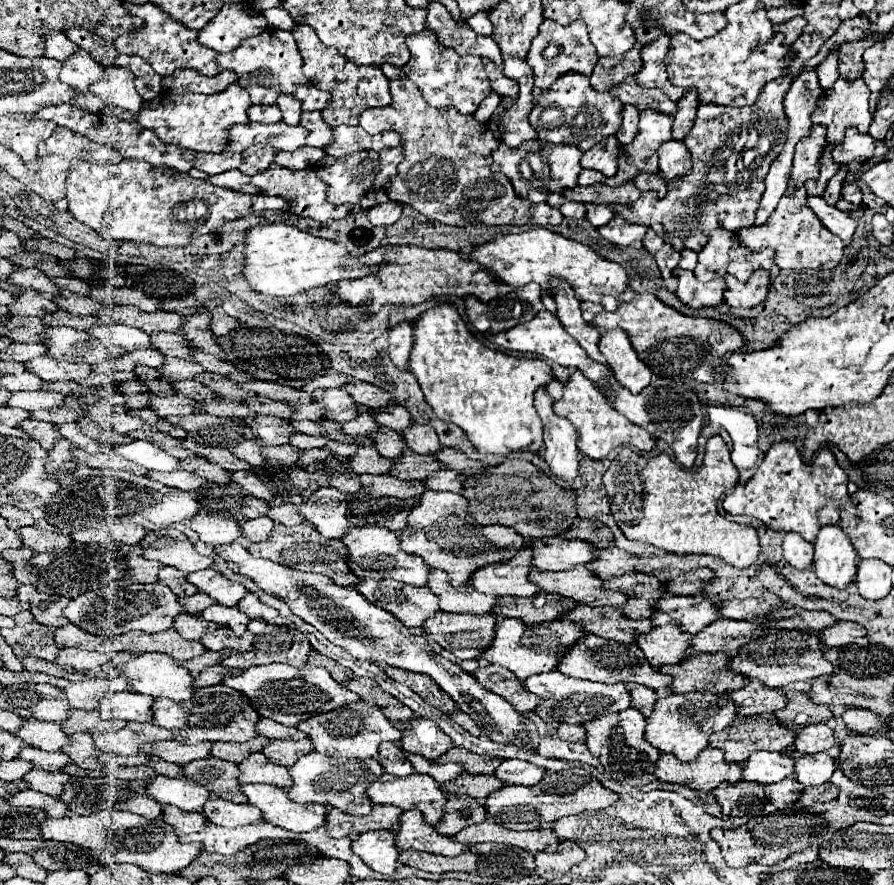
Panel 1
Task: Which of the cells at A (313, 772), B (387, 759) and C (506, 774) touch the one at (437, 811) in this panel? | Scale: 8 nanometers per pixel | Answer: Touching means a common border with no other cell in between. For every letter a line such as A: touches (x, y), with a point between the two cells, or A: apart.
A: touches (370, 785)
B: touches (399, 775)
C: apart

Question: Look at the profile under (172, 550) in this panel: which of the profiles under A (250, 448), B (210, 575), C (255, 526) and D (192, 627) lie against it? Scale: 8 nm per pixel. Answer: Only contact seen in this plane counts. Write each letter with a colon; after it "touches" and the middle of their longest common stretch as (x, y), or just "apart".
A: apart
B: touches (199, 569)
C: apart
D: apart

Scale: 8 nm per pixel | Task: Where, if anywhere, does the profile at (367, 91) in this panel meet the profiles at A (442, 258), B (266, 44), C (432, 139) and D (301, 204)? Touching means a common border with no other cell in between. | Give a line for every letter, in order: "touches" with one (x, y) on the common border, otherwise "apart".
A: apart
B: touches (301, 58)
C: touches (377, 106)
D: apart

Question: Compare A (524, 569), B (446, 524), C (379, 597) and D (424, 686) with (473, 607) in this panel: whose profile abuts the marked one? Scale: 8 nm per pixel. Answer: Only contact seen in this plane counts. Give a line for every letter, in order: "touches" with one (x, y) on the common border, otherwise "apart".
A: touches (481, 592)
B: touches (449, 577)
C: touches (436, 595)
D: apart

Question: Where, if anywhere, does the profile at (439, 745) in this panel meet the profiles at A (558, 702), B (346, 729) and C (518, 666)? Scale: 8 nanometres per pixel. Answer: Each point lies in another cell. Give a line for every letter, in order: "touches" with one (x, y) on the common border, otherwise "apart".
A: apart
B: touches (400, 731)
C: apart

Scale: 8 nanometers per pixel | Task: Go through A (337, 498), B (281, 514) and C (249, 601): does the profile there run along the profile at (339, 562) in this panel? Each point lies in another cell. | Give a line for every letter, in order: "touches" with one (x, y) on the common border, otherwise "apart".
A: touches (320, 532)
B: touches (289, 525)
C: apart

